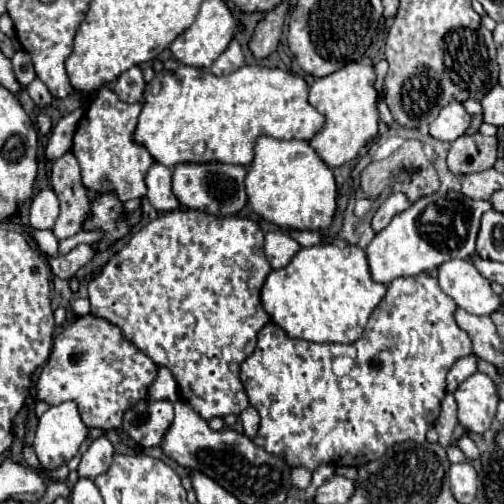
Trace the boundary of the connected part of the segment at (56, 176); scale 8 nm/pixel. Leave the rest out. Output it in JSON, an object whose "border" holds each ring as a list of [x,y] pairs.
{"border":[[[70,151],[52,165],[50,185],[60,201],[60,215],[52,233],[62,241],[76,235],[82,229],[84,219],[90,215],[90,200],[80,179],[80,167]]]}

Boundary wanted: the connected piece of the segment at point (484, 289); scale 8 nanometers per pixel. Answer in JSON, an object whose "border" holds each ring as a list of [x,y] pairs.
{"border":[[[452,259],[438,267],[440,289],[454,299],[460,309],[472,315],[490,315],[502,301],[492,291],[490,281],[484,279],[472,261]]]}

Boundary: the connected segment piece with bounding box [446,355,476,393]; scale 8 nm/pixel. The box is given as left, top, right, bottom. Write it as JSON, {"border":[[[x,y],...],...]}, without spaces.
{"border":[[[468,355],[468,357],[462,357],[458,359],[452,369],[448,371],[448,379],[446,379],[446,389],[448,393],[454,393],[456,387],[466,381],[472,373],[476,373],[476,355]]]}

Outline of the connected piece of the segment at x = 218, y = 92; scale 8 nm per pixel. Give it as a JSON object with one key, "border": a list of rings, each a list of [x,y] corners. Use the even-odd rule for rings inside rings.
{"border":[[[180,65],[176,71],[160,71],[144,89],[144,105],[138,117],[136,131],[132,135],[134,143],[148,149],[156,163],[174,167],[178,163],[234,163],[250,165],[254,157],[254,143],[260,135],[274,139],[304,139],[310,141],[324,125],[324,115],[320,115],[308,103],[308,85],[302,77],[292,75],[282,69],[244,65],[230,75],[216,77],[210,71]],[[204,145],[204,151],[192,151]]]}

